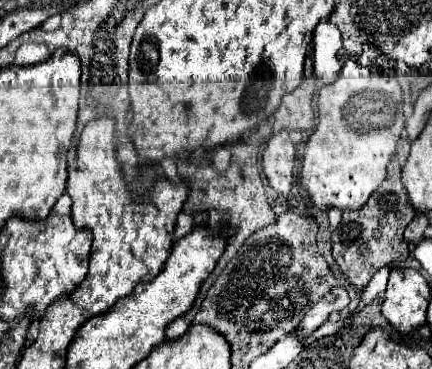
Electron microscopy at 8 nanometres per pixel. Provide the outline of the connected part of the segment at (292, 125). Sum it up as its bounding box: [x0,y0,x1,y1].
[272,79,314,131]

